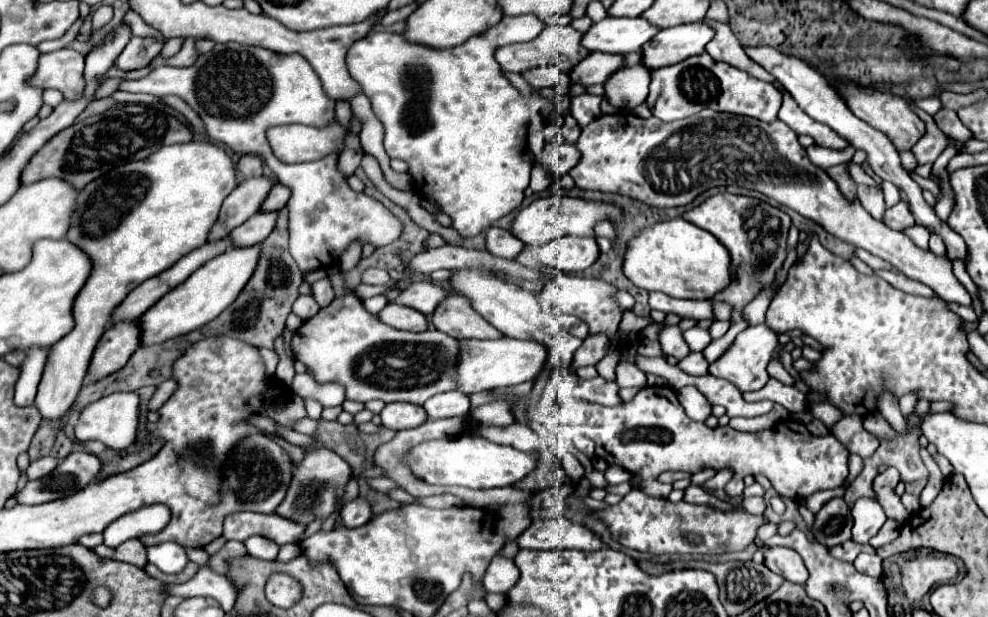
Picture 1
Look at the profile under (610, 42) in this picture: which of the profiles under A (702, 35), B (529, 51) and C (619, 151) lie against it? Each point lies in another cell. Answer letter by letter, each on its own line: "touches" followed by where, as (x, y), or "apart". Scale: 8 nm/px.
A: touches (648, 40)
B: touches (582, 44)
C: apart

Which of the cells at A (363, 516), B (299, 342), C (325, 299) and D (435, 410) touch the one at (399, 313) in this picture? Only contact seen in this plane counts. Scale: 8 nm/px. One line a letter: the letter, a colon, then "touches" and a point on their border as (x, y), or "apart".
A: apart
B: touches (399, 328)
C: apart
D: apart

